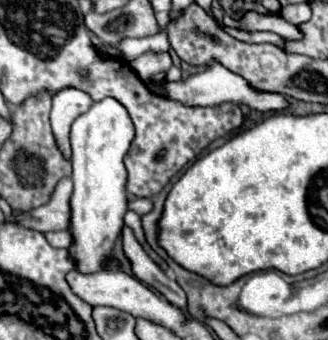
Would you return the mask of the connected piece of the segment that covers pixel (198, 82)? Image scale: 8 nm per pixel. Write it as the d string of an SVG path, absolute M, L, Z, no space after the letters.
M212 64L210 68L190 74L186 80L178 80L172 82L168 78L162 78L160 82L152 80L150 86L160 84L160 94L180 102L180 104L190 104L190 106L214 106L214 104L222 104L222 102L236 102L236 104L246 104L252 110L260 110L260 112L284 112L288 108L288 102L282 94L268 94L268 92L258 92L254 90L242 76L226 70L222 64Z

